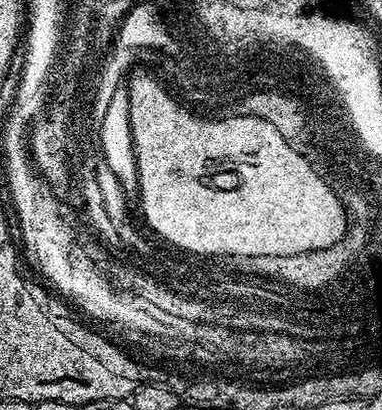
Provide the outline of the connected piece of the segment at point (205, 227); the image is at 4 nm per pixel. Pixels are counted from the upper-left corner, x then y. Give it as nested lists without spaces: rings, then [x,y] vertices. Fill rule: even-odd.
[[[142,81],[130,92],[130,107],[142,179],[139,209],[151,227],[170,238],[177,248],[206,259],[299,255],[326,251],[344,237],[347,214],[336,191],[312,162],[287,147],[269,125],[261,125],[261,121],[215,125],[210,120],[195,119],[174,94]]]

